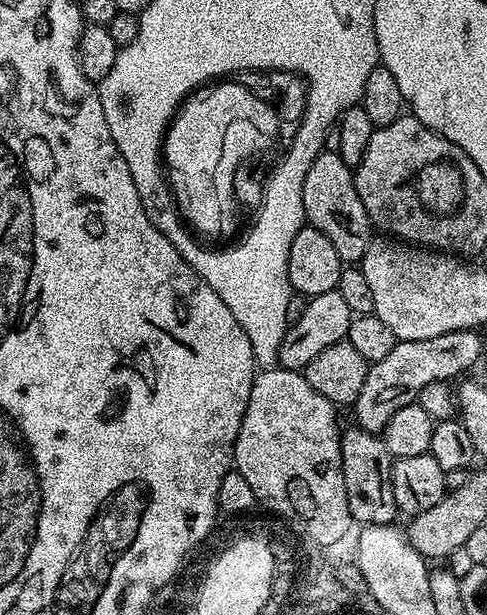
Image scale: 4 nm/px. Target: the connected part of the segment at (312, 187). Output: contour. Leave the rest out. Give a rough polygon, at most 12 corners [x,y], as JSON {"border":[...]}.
{"border":[[325,150],[305,174],[307,224],[358,265],[373,225],[355,173]]}

